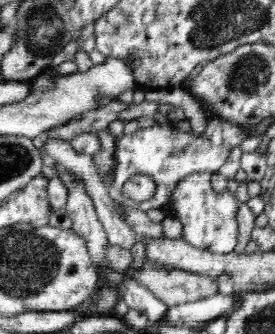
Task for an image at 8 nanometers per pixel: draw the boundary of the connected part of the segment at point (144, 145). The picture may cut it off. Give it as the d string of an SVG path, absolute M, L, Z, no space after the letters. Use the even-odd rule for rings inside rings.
M213 113L207 119L206 130L202 134L180 131L171 123L165 126L155 123L147 128L140 127L130 135L116 138L116 166L110 176L112 178L108 188L110 196L116 203L123 204L128 208L160 209L168 203L168 198L172 196L178 182L184 180L188 174L200 171L217 173L220 167L224 166L224 162L228 160L230 151L240 147L246 138L253 136L252 127L230 122ZM132 175L148 175L156 181L156 194L149 198L144 206L123 195L123 184Z

